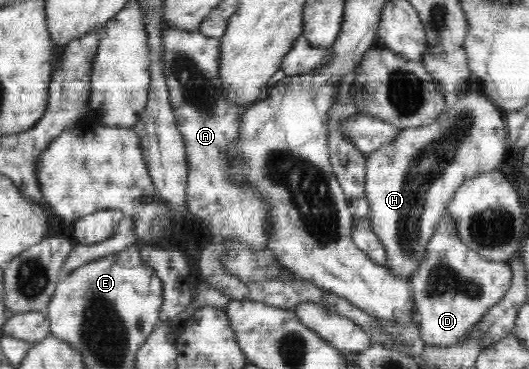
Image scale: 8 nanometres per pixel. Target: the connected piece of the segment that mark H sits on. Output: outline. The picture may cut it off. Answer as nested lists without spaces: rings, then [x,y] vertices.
[[[471,74],[467,79],[465,93],[459,95],[452,104],[431,125],[420,128],[403,128],[393,141],[383,144],[366,156],[365,193],[369,204],[367,219],[386,251],[384,265],[399,279],[410,280],[423,261],[427,243],[452,195],[465,182],[480,174],[491,172],[501,166],[507,149],[505,112],[483,92],[479,79]]]

